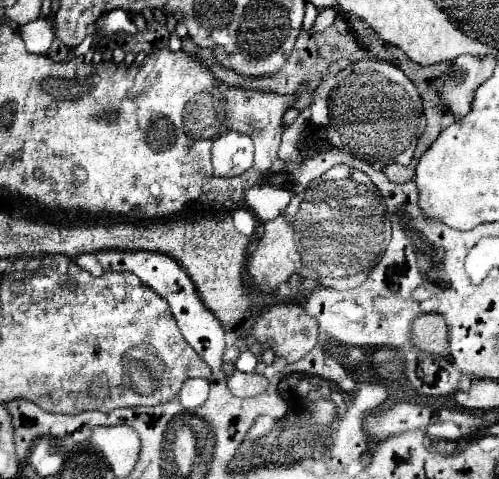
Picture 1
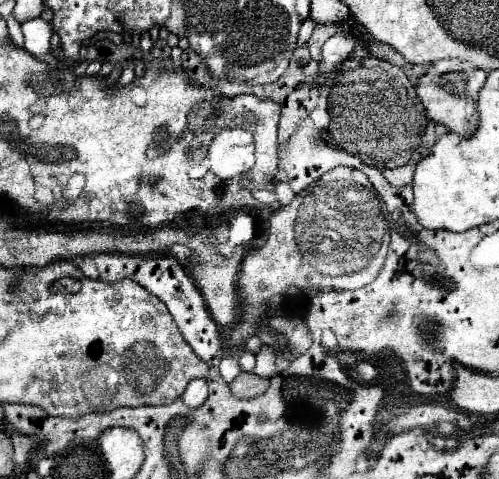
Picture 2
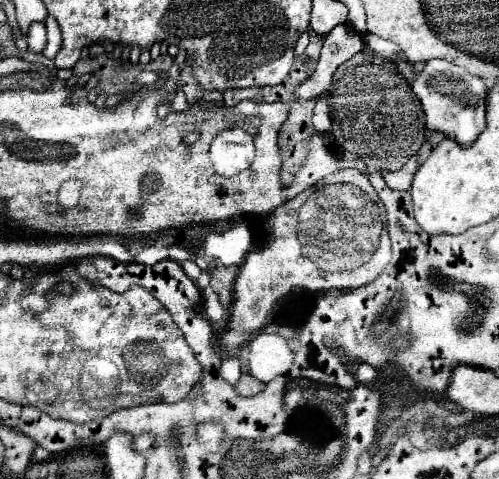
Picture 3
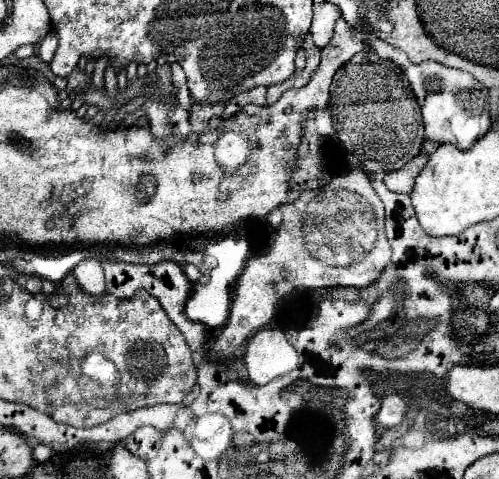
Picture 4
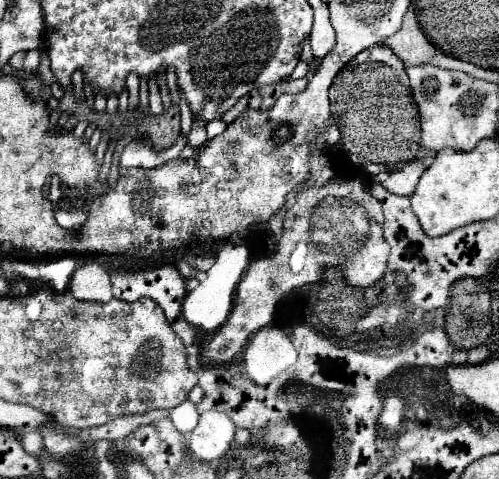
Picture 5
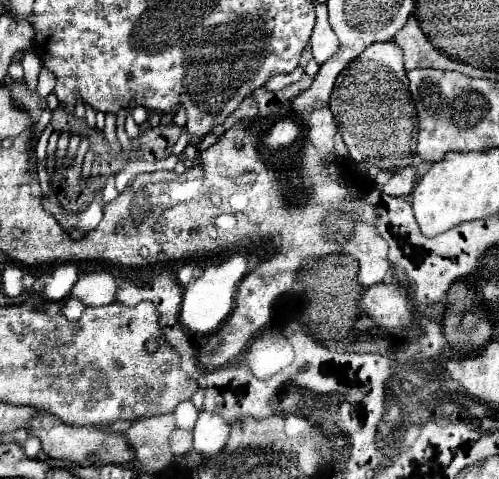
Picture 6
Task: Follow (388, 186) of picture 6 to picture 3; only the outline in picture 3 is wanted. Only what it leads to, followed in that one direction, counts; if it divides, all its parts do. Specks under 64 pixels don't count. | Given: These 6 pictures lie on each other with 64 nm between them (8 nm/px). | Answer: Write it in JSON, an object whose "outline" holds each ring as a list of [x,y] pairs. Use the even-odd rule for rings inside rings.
{"outline":[[[424,142],[424,146],[422,146],[400,170],[396,170],[396,172],[384,172],[386,184],[388,184],[390,188],[394,188],[394,190],[410,190],[414,172],[416,172],[416,168],[430,156],[430,150],[432,150],[430,142]]]}

